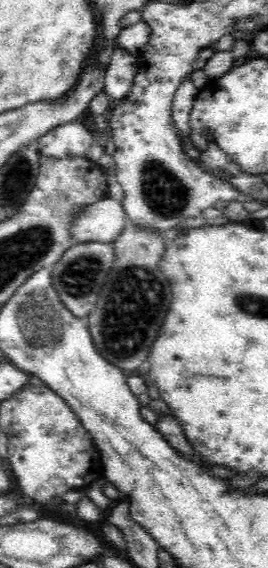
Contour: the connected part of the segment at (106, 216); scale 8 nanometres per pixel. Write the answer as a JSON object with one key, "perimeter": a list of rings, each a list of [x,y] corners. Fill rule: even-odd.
{"perimeter":[[[108,194],[105,199],[79,211],[69,230],[75,243],[100,241],[112,244],[121,235],[127,221],[122,203]]]}

